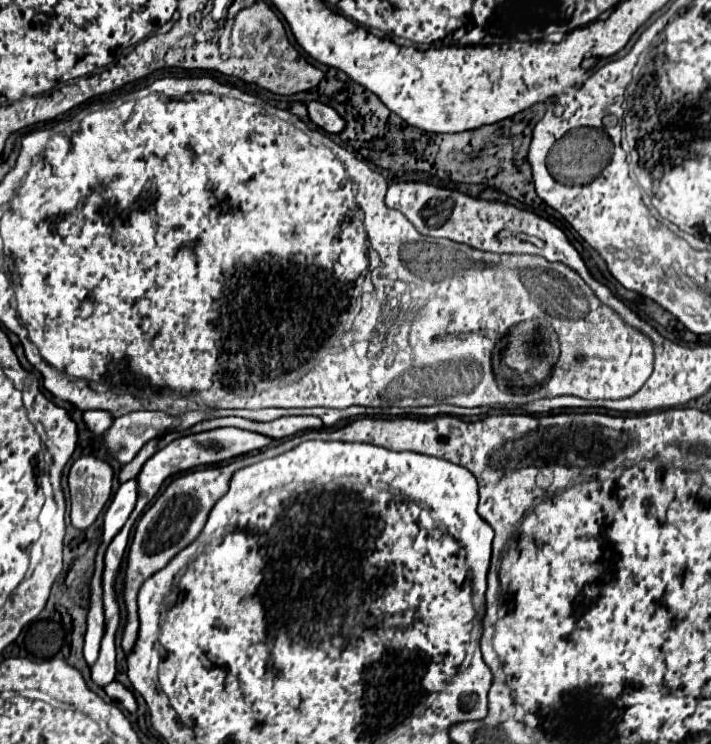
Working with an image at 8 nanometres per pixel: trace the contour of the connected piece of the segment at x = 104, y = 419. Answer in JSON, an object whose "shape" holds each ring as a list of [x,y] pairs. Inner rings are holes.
{"shape":[[[103,409],[85,411],[85,413],[83,413],[83,419],[85,419],[87,427],[89,427],[93,433],[97,433],[97,435],[105,433],[105,431],[113,425],[113,415],[111,415],[109,411],[103,411]]]}

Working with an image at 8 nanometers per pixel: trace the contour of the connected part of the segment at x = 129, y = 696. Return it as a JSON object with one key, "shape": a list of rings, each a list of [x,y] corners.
{"shape":[[[113,681],[111,685],[107,685],[107,687],[105,687],[105,693],[107,693],[115,703],[119,703],[123,709],[127,709],[127,711],[131,711],[131,713],[135,713],[135,711],[139,709],[135,695],[133,695],[129,689],[125,689],[121,683],[117,683],[117,681]]]}

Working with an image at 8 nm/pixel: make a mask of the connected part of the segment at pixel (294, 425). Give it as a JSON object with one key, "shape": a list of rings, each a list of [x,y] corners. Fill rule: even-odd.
{"shape":[[[241,417],[209,419],[209,429],[215,429],[215,427],[241,427],[241,429],[249,429],[255,433],[263,433],[273,439],[285,439],[285,437],[293,437],[303,431],[323,429],[323,421],[319,417],[281,417],[269,423],[259,423],[259,421],[241,419]]]}

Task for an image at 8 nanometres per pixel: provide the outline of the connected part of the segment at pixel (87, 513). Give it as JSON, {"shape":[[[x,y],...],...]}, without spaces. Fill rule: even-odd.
{"shape":[[[95,455],[79,457],[71,465],[71,525],[75,529],[89,529],[95,523],[111,499],[113,477],[113,467]]]}

